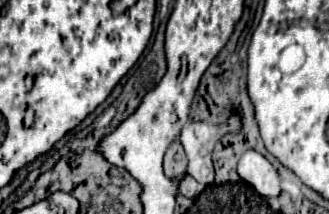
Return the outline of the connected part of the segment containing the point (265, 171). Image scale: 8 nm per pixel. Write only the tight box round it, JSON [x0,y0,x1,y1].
[236,150,280,196]

